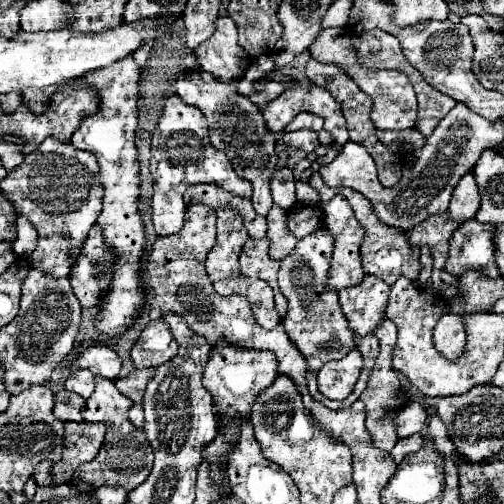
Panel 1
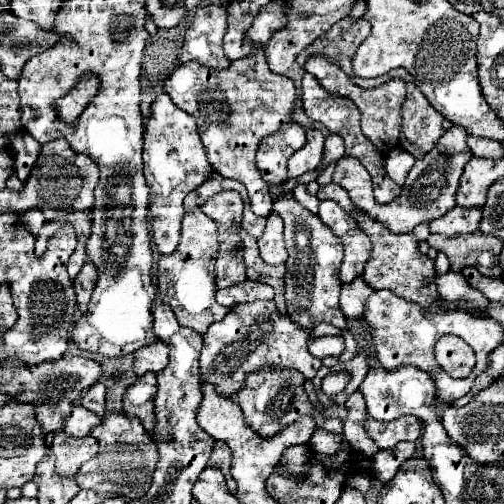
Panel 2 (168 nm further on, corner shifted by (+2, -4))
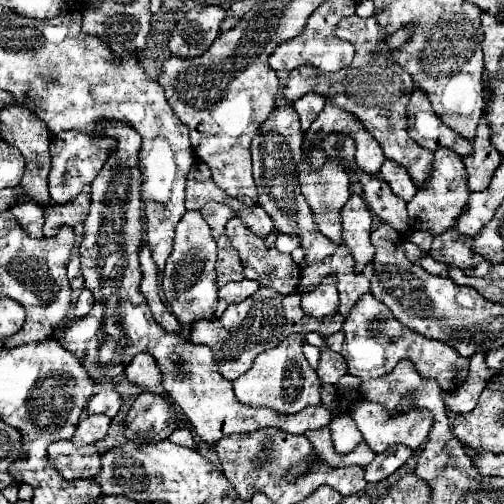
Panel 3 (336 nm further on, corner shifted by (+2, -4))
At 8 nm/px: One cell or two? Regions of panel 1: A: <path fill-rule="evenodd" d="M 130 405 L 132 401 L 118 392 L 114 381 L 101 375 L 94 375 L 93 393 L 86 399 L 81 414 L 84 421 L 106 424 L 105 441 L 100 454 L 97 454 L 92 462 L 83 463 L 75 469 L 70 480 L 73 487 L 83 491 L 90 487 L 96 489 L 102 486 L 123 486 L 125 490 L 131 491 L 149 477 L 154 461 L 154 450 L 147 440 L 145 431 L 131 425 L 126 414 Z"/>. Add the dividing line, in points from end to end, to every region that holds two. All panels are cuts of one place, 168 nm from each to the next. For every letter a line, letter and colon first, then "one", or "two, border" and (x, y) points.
A: one

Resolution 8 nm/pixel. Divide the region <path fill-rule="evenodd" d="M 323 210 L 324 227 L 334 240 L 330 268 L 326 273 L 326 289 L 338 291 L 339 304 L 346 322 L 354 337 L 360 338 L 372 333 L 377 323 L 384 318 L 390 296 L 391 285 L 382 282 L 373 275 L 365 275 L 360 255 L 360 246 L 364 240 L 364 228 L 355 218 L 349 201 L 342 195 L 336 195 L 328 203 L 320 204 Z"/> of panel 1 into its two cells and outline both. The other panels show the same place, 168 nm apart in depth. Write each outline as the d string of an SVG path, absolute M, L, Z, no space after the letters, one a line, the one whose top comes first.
M336 195L328 203L320 204L320 208L323 210L324 227L334 240L334 252L332 253L330 268L326 273L326 289L338 291L349 286L357 286L366 276L360 255L360 246L365 234L364 228L355 218L349 201L346 201L342 195Z
M366 275L357 286L338 290L339 304L354 337L372 333L377 323L384 318L391 285L380 278Z

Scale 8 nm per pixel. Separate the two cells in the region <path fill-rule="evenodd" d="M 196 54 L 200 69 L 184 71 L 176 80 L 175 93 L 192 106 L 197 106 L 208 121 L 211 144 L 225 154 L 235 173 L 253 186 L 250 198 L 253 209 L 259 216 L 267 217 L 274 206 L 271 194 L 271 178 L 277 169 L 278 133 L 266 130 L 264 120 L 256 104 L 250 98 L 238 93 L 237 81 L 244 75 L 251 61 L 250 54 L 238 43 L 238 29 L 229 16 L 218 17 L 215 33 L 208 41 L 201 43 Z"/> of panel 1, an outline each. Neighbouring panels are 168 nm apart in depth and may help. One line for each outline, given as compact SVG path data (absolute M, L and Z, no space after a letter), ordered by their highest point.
M229 16L216 19L215 33L197 47L196 54L200 69L226 85L239 81L251 61L238 43L237 25Z
M197 69L184 71L176 80L175 93L192 106L197 106L208 121L209 139L211 144L225 154L233 166L235 173L253 186L250 198L253 209L259 216L267 217L274 206L271 194L271 178L277 169L277 137L278 133L266 130L264 120L256 104L250 98L238 93L237 83L224 84L209 75L207 71Z

